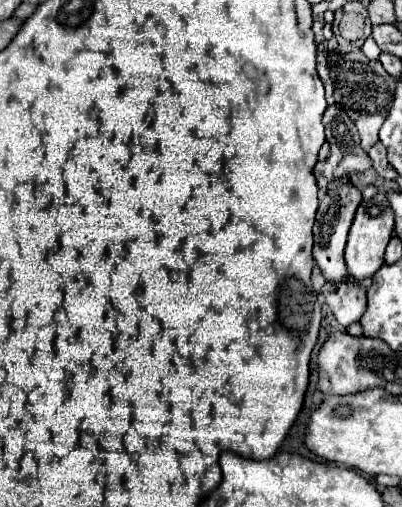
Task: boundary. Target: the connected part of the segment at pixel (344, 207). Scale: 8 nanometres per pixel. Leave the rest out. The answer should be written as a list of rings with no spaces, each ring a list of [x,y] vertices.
[[[347,184],[343,188],[329,190],[327,198],[319,204],[319,210],[317,210],[317,220],[313,226],[313,234],[315,234],[313,260],[321,268],[325,280],[331,280],[335,284],[349,280],[349,272],[347,272],[345,260],[343,260],[343,250],[345,250],[345,242],[347,242],[347,232],[351,228],[351,222],[353,222],[353,216],[355,216],[355,210],[359,204],[361,204],[361,192],[355,186]]]

